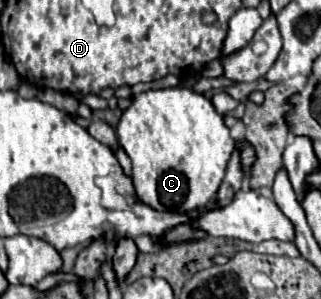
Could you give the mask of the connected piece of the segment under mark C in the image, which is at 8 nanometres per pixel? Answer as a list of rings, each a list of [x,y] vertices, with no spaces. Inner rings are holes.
[[[162,88],[132,96],[132,104],[124,110],[114,130],[118,144],[132,160],[136,194],[142,202],[154,206],[154,210],[194,210],[194,206],[206,206],[216,196],[226,174],[228,160],[236,148],[236,142],[230,138],[230,130],[212,102],[192,88]]]

